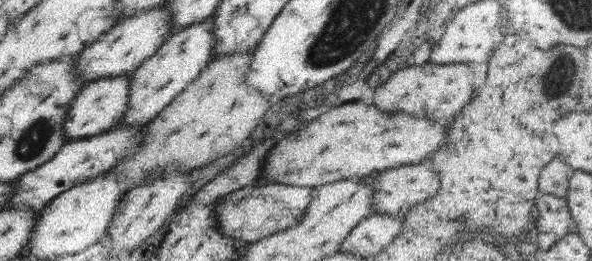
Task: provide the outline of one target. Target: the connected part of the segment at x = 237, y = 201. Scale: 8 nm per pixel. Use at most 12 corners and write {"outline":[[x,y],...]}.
{"outline":[[247,186],[217,206],[222,232],[255,243],[299,222],[312,188]]}

